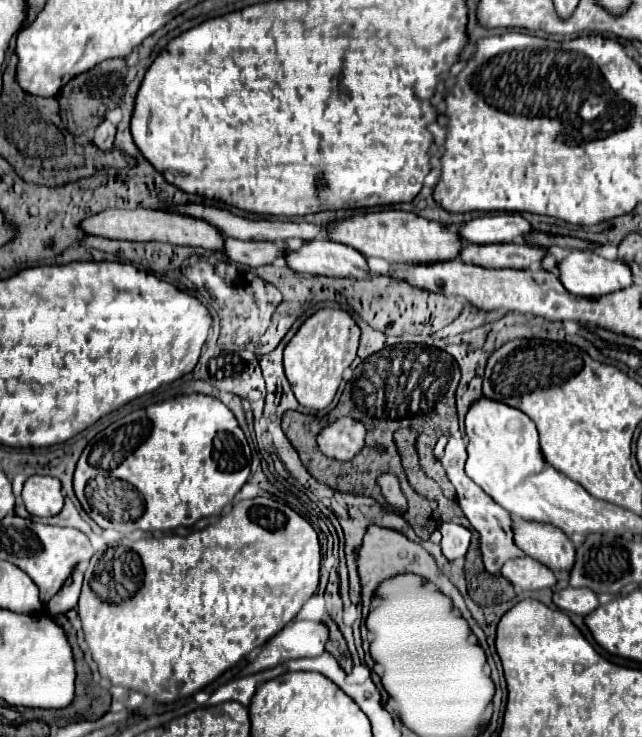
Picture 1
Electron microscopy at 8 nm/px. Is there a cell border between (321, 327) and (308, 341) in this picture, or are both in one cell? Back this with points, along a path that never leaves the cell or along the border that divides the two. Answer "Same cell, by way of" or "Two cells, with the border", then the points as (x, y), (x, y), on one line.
Same cell, by way of (316, 336)

